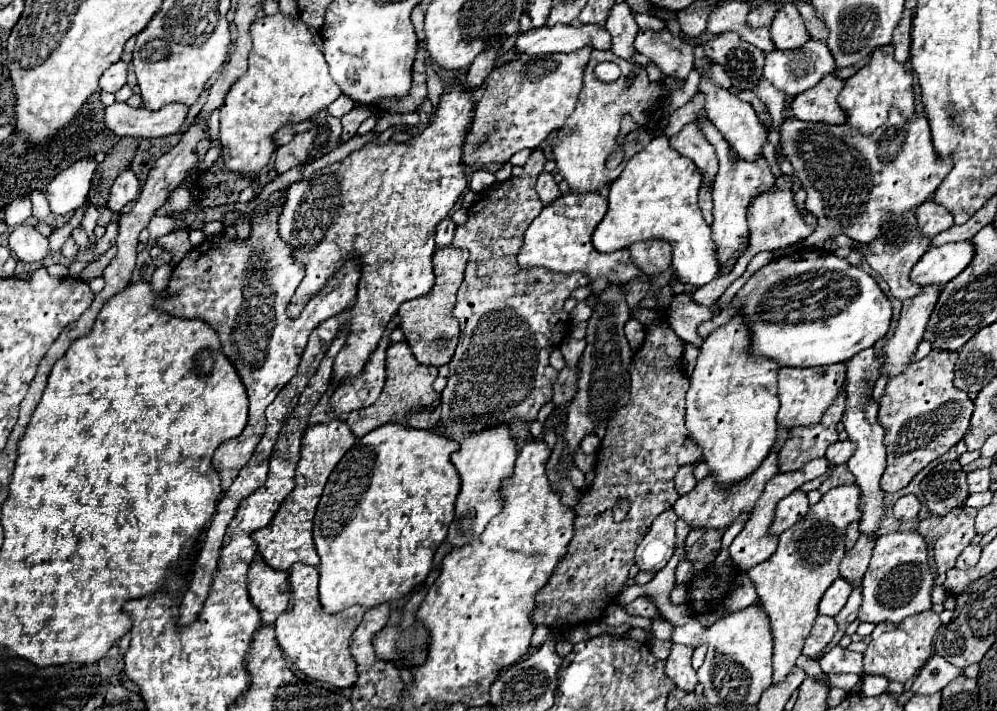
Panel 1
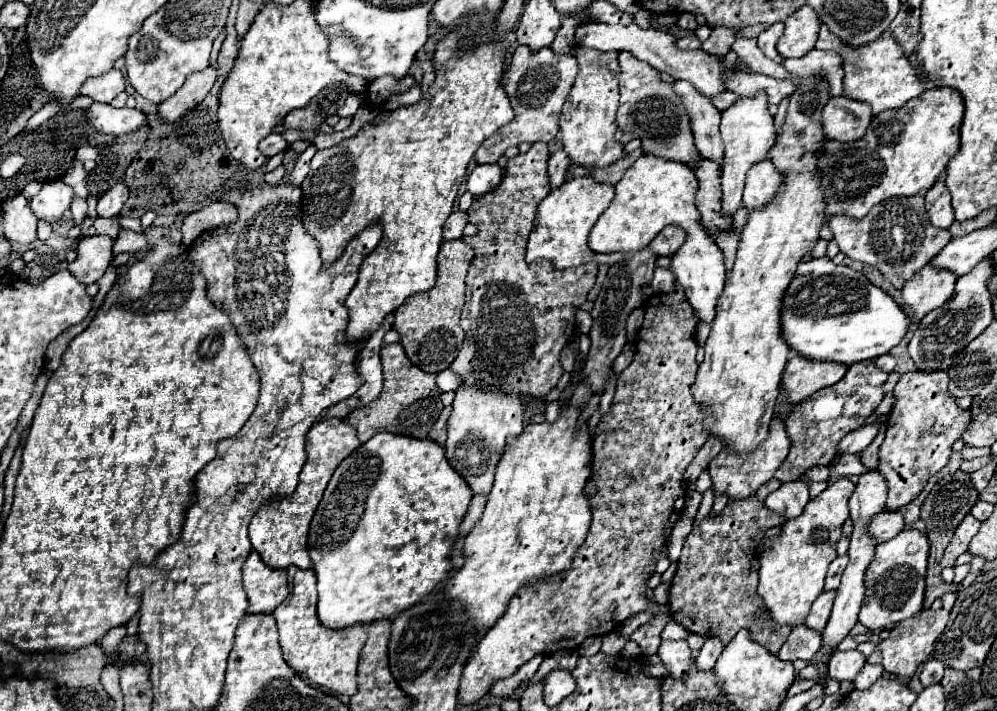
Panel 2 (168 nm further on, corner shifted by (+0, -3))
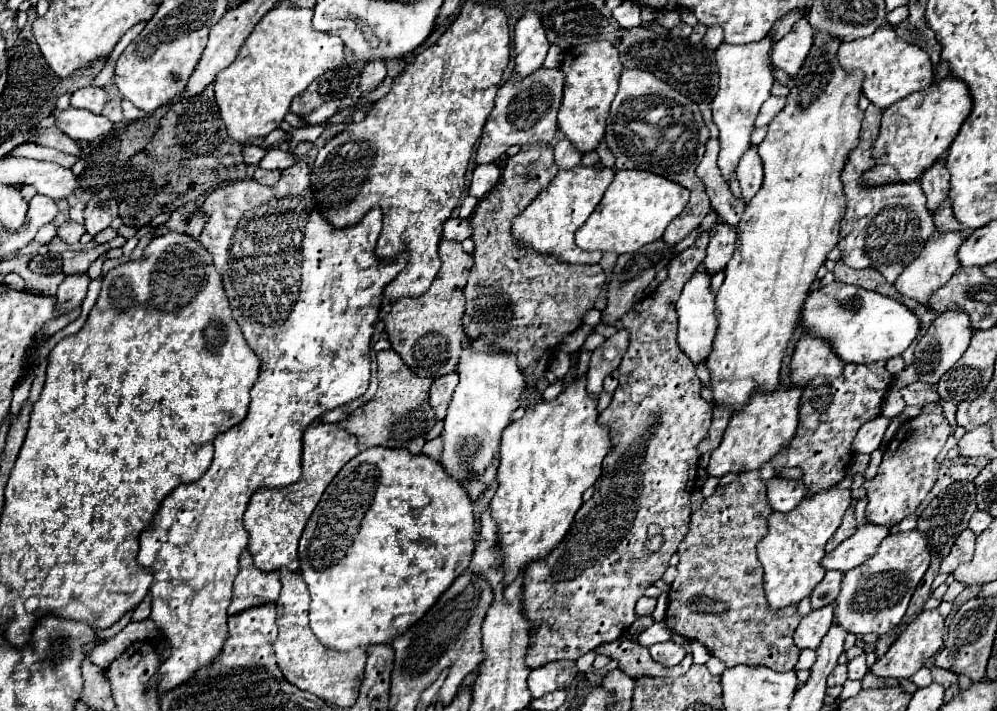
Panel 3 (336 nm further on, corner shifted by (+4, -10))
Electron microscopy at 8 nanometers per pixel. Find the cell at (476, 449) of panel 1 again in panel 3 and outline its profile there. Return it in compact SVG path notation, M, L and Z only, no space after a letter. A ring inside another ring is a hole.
M466 335L462 341L462 353L458 361L460 383L454 391L446 421L444 421L444 453L442 467L456 481L464 483L470 473L484 473L500 449L500 435L512 421L512 411L520 405L520 393L524 391L524 375L516 365L516 357L506 351L476 351L472 339Z

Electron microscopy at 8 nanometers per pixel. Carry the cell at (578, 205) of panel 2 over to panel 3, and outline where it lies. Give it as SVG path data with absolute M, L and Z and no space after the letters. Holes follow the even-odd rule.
M576 165L572 169L558 171L558 175L550 181L550 185L518 217L514 217L512 233L520 241L528 243L534 251L556 255L558 259L562 259L566 263L586 263L586 265L598 263L602 253L588 253L588 251L582 251L580 247L576 247L574 233L580 225L584 225L584 221L596 209L604 191L612 183L612 177L614 177L612 167L598 169L596 165L592 165L592 167Z

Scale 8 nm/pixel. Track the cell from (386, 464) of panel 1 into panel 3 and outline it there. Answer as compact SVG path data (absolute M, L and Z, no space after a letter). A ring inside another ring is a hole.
M370 447L366 451L360 451L354 459L350 459L340 473L332 479L332 483L326 487L320 503L316 505L314 513L310 515L306 529L300 537L298 547L298 559L300 559L300 573L310 589L312 603L310 603L310 629L312 633L330 649L336 651L352 651L356 647L368 647L368 645L380 645L380 643L392 643L396 637L400 637L408 627L412 627L416 621L424 617L424 613L438 601L438 597L468 569L472 551L474 551L474 513L472 513L472 501L466 495L466 489L446 471L442 465L426 455L412 455L410 451L402 449L388 449L388 447Z

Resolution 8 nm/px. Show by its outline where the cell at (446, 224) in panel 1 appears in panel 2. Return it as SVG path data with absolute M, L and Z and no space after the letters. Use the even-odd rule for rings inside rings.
M452 212L444 224L444 230L442 230L442 236L444 240L454 240L454 238L460 238L462 236L462 230L464 226L468 224L468 214L466 212Z

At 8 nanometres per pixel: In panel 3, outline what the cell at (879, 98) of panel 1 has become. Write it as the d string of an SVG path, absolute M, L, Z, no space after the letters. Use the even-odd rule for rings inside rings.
M884 25L874 35L866 39L854 39L842 43L838 51L838 61L846 71L862 69L866 73L862 93L880 109L886 109L904 97L922 91L932 85L932 63L924 49L902 41L892 25Z

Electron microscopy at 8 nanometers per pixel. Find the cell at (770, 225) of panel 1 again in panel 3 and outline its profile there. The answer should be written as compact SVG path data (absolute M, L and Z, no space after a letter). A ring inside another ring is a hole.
M750 147L736 169L738 181L740 181L740 189L742 189L742 197L746 199L746 203L758 193L758 189L762 187L764 181L764 169L762 169L762 159L758 155L758 147Z

